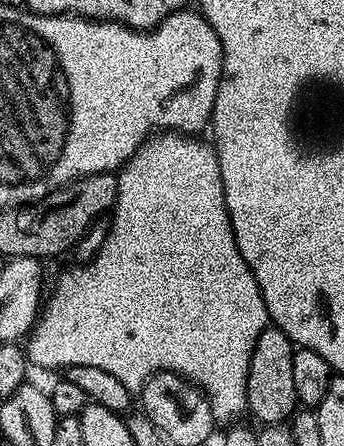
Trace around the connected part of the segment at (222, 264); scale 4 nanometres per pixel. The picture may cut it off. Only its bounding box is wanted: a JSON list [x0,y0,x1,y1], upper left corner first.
[27,130,271,426]

